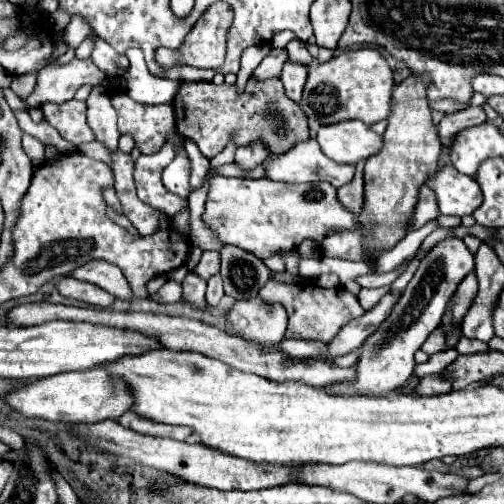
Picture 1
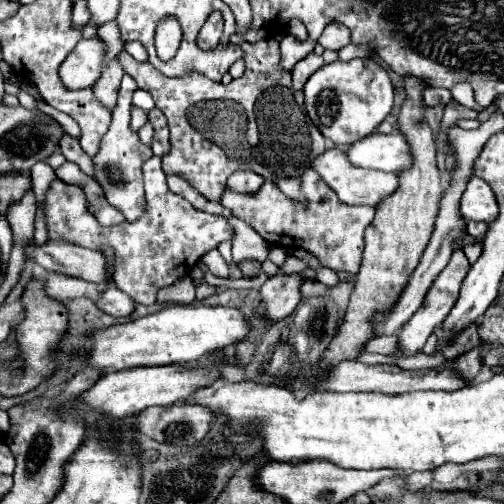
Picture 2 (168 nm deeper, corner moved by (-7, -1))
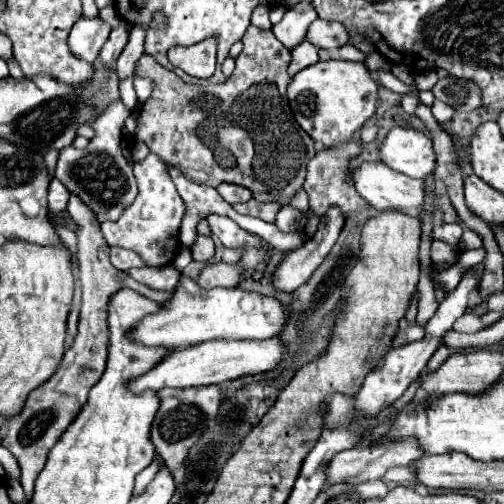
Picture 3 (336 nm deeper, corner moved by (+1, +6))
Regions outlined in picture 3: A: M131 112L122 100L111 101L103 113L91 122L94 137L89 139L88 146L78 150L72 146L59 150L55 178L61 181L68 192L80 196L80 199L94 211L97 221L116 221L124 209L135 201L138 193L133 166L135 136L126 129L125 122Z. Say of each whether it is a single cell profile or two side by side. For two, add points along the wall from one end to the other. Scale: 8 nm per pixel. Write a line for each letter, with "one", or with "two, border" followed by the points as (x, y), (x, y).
A: one

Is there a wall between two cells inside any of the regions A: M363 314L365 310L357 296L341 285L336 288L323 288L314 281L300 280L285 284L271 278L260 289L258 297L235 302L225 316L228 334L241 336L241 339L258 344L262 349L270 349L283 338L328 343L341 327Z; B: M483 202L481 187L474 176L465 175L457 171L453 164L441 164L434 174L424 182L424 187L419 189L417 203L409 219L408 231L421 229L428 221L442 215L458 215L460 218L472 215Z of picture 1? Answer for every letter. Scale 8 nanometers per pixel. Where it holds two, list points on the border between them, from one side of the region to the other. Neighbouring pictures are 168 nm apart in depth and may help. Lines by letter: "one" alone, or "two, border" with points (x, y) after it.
A: two, border (259, 295), (266, 304), (278, 303), (284, 309), (287, 315), (284, 337)
B: two, border (424, 186), (433, 193), (437, 209), (440, 212)

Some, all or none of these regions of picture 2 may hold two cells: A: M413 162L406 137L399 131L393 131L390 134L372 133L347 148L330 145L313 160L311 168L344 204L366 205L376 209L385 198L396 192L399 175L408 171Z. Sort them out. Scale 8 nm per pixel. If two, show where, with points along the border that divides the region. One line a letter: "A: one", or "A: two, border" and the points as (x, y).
A: two, border (346, 148), (347, 157), (354, 164), (394, 172), (398, 175)

